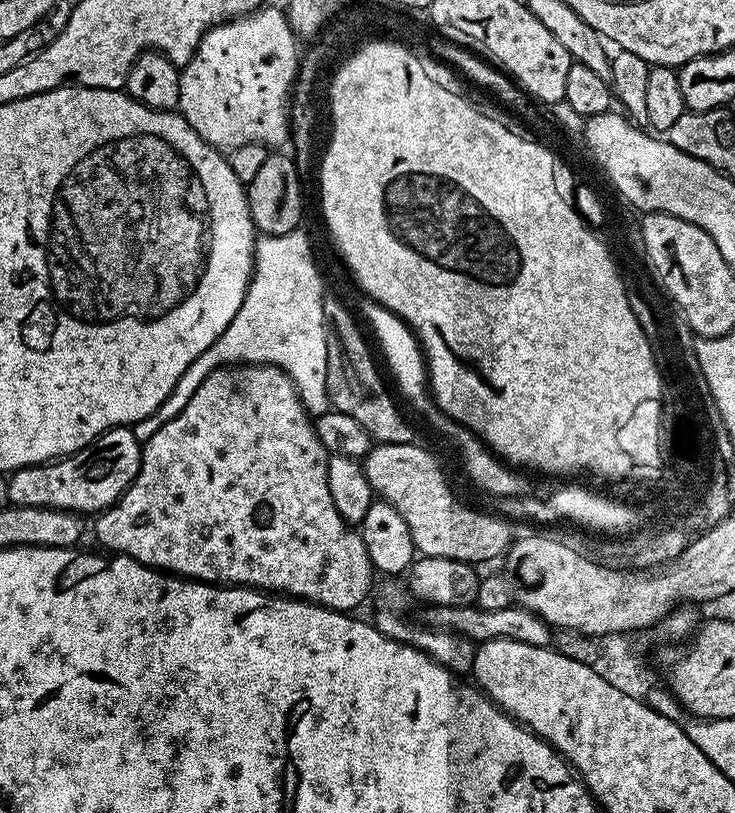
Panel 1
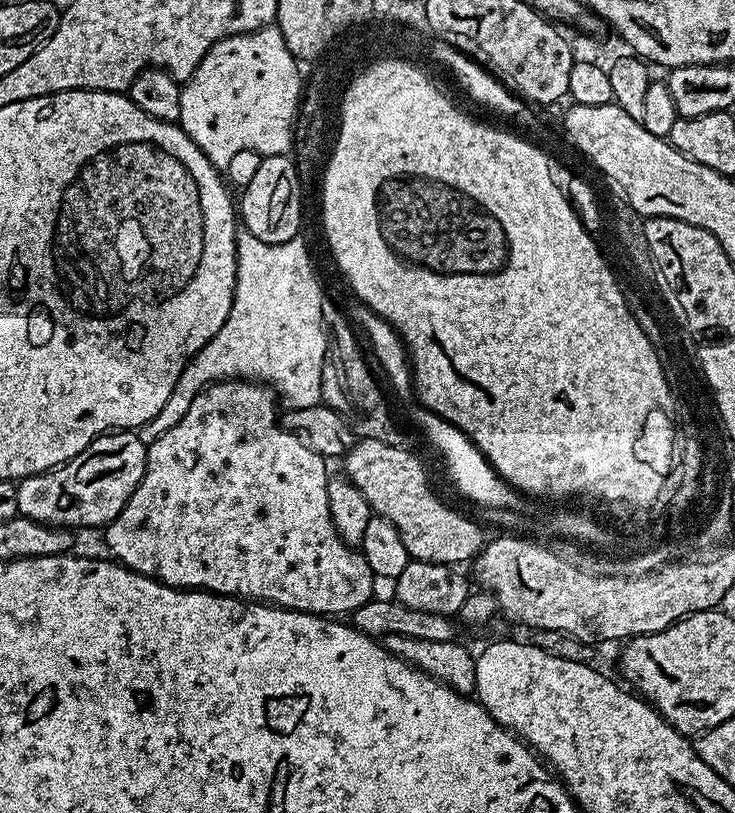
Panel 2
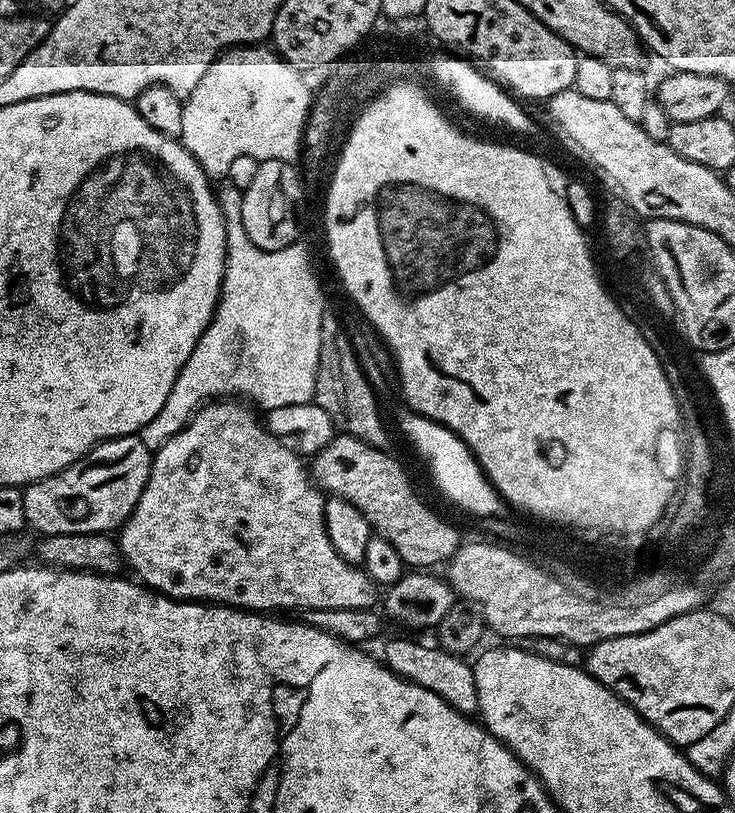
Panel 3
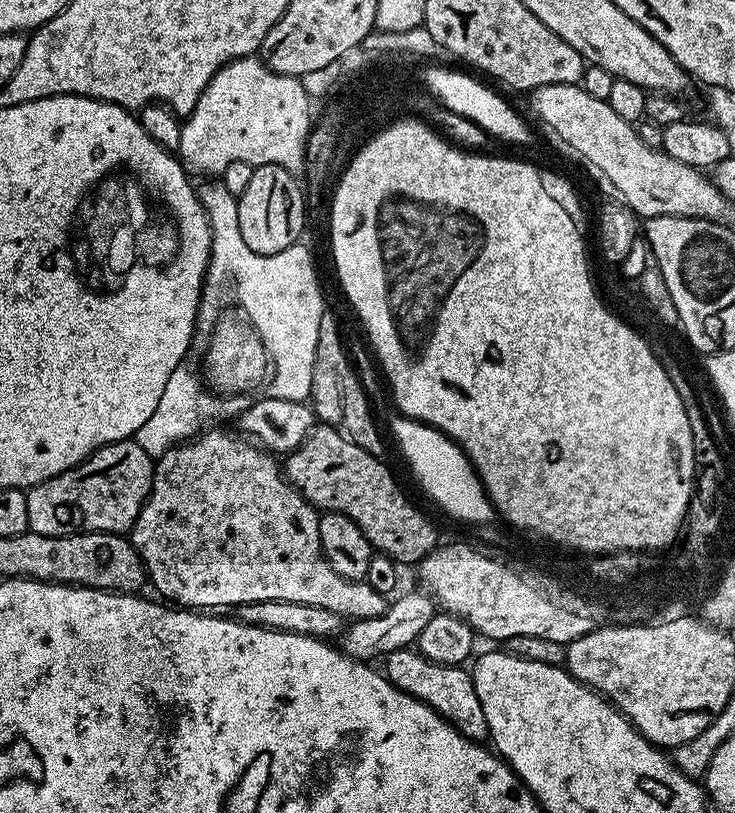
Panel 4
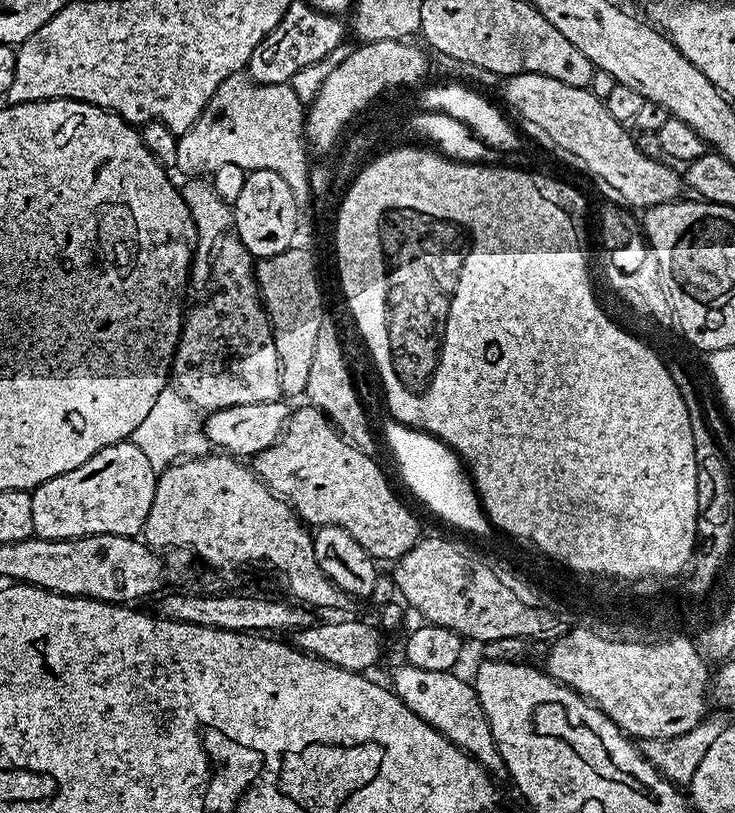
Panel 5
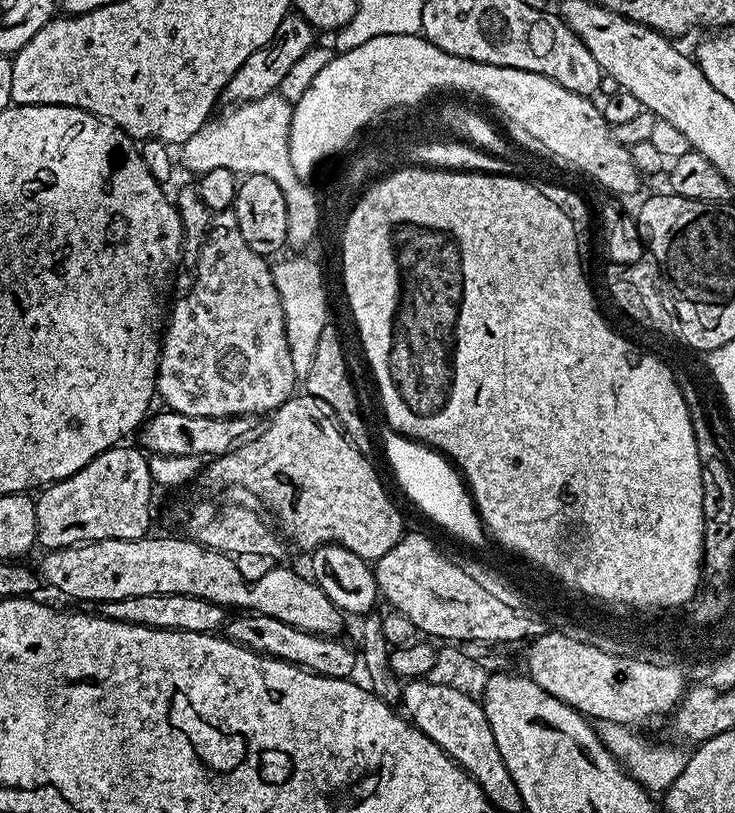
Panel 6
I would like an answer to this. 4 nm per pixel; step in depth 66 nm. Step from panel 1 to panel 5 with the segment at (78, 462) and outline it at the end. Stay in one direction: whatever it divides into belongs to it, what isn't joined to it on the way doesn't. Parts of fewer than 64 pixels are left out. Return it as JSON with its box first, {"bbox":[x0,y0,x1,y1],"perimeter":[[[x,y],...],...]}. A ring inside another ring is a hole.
{"bbox":[31,439,158,540],"perimeter":[[[131,439],[106,446],[98,450],[82,466],[58,474],[38,487],[31,489],[32,513],[34,514],[33,533],[42,540],[69,540],[94,534],[118,534],[119,536],[139,537],[144,531],[146,514],[150,514],[150,505],[154,503],[154,490],[158,470],[150,466],[146,454],[132,444]]]}

